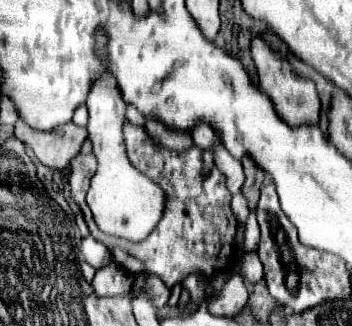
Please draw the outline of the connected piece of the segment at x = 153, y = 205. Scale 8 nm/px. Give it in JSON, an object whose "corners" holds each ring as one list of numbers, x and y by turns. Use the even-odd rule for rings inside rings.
{"corners":[[103,70,95,78,95,84,91,84,91,92,87,96,87,110,89,140,93,142,93,152,99,160,99,168,91,178,91,188,87,192,87,204,101,232,139,242,147,238,147,234,157,226,163,212,165,194,155,182,147,180,141,172,137,172,127,160,121,136,121,124,125,120,125,102,123,94,119,92,119,84,111,76,111,72]]}

